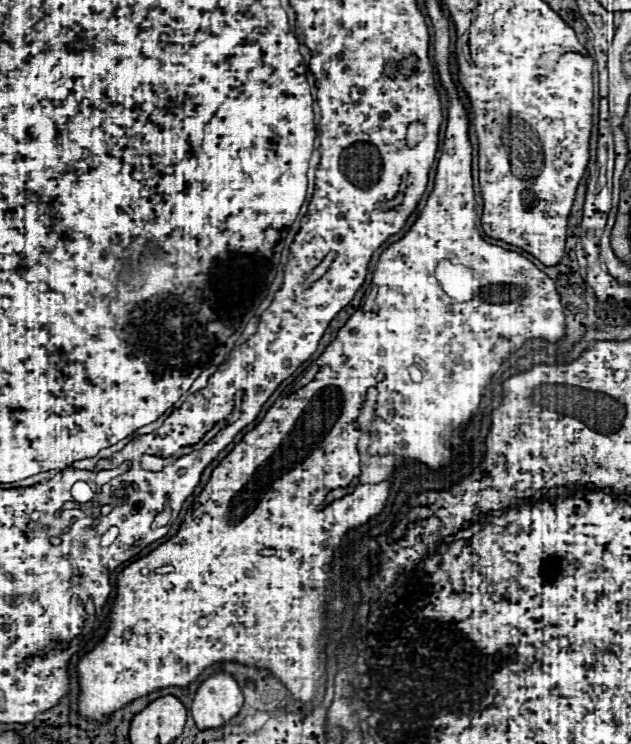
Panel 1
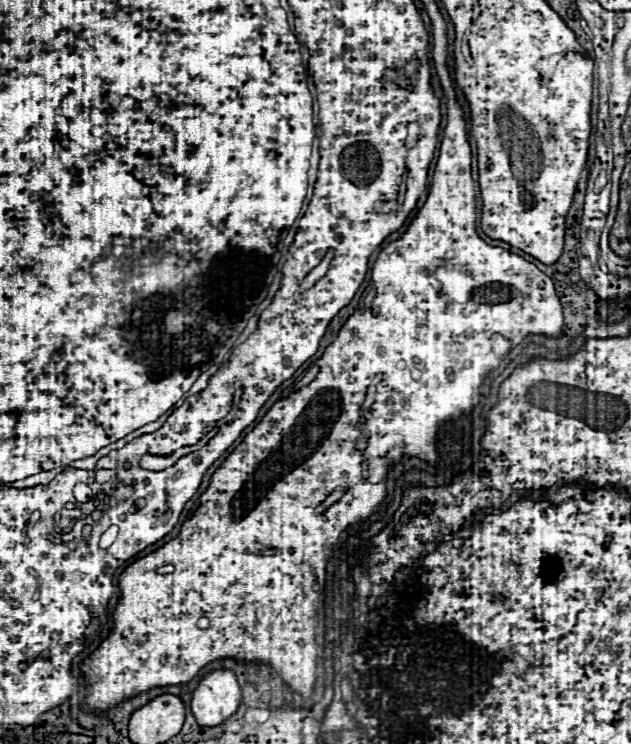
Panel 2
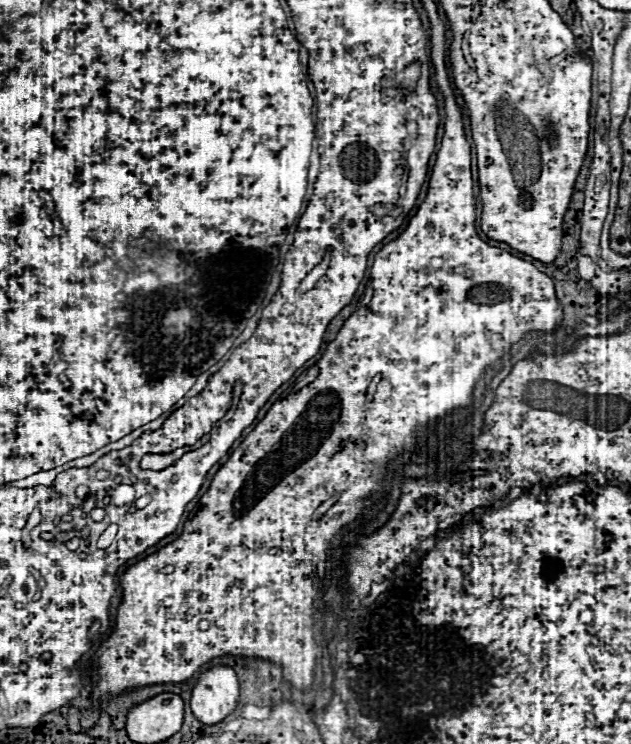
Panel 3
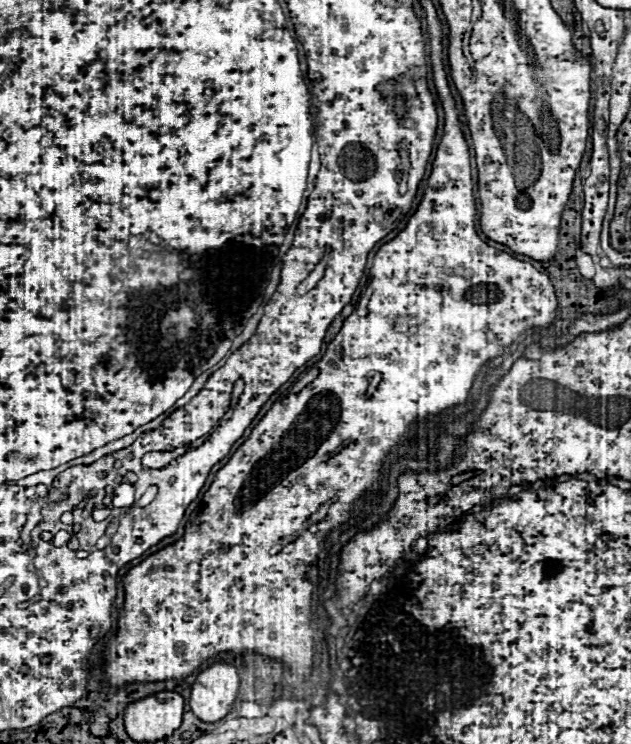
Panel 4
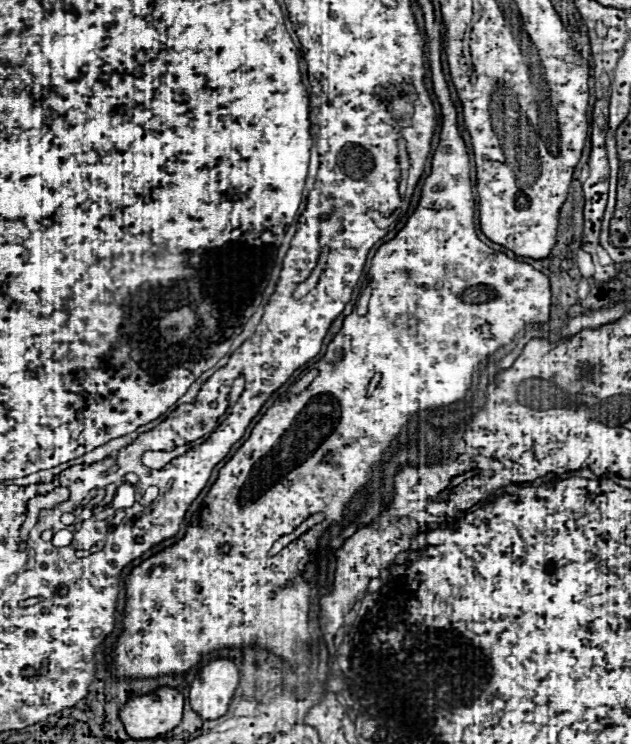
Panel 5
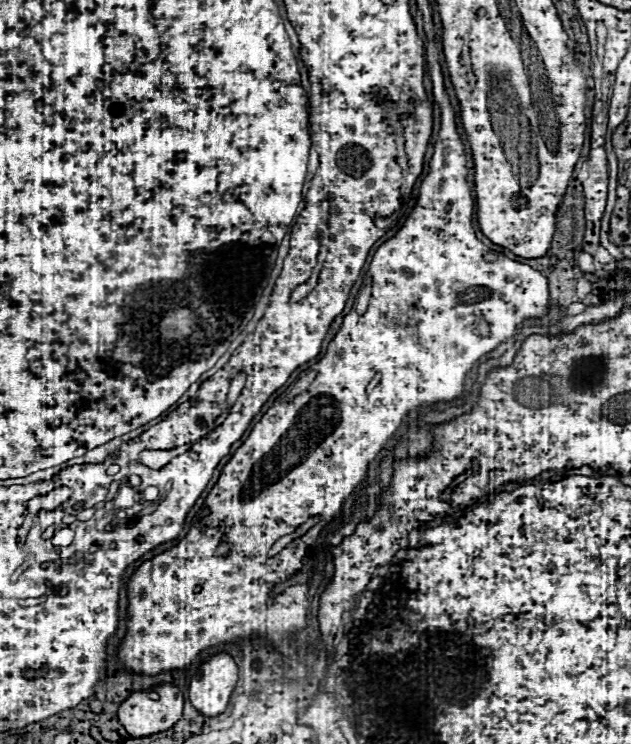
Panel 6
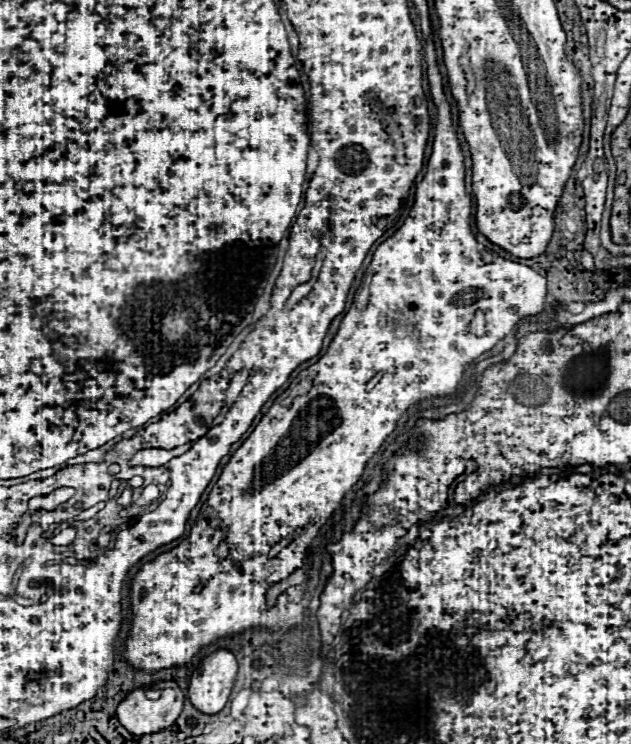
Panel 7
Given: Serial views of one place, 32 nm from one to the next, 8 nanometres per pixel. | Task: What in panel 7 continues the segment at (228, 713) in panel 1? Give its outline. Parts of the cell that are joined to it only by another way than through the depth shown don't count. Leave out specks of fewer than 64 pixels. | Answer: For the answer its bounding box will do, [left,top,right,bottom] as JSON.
[188,650,236,714]

